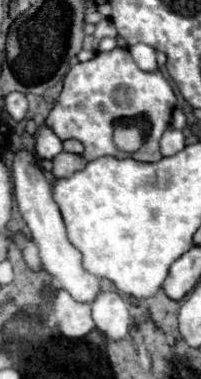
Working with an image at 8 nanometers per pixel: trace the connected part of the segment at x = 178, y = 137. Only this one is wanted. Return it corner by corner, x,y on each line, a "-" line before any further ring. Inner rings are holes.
169,127
163,137
161,137
161,153
167,157
167,155
175,155
179,153
181,149
185,147
185,137
179,129
173,129

